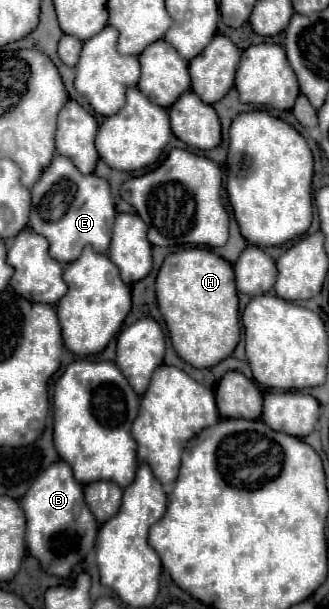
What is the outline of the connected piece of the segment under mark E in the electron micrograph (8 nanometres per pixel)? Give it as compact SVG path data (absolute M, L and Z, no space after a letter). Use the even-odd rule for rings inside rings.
M55 155L31 193L33 209L29 227L49 239L49 255L53 255L53 259L57 259L59 263L71 263L81 255L85 245L93 245L97 253L105 253L109 249L113 219L117 211L109 191L109 183L105 179L95 175L81 175L73 167L73 163L69 163L69 159Z

